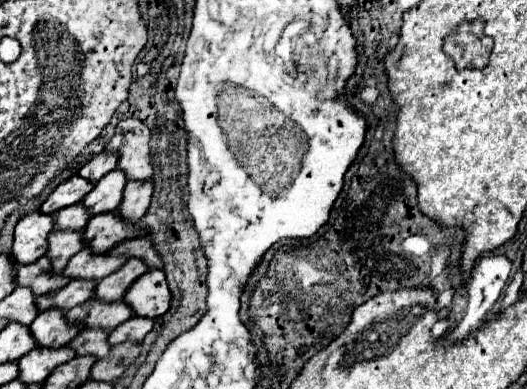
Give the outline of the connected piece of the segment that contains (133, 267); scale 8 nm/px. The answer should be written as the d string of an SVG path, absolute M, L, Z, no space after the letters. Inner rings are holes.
M128 259L126 265L122 265L118 271L108 275L106 279L98 281L94 287L94 299L102 303L114 303L120 301L126 293L126 289L148 271L148 267L140 259Z

